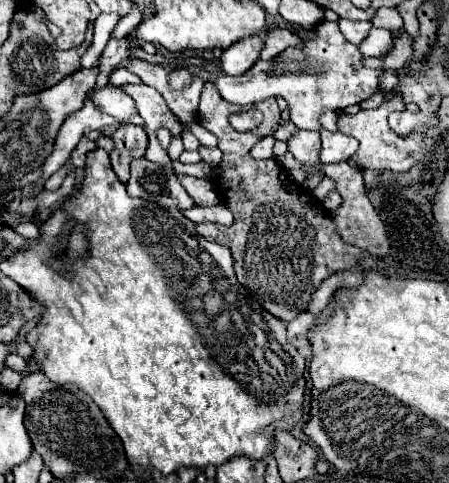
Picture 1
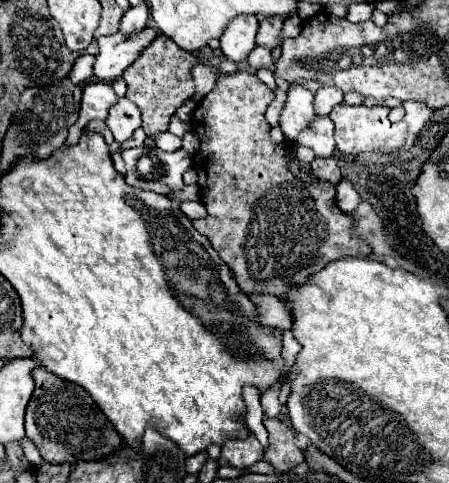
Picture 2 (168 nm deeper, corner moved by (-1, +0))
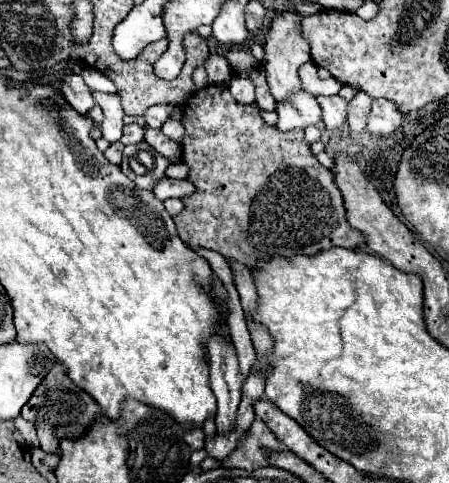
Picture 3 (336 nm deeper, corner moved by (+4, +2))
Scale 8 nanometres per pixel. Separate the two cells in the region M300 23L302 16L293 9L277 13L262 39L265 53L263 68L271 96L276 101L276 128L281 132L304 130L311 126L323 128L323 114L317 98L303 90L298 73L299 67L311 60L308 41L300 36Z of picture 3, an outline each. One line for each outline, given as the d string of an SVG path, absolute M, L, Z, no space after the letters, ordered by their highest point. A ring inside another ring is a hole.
M293 9L277 13L262 39L265 53L263 68L271 96L275 98L276 104L290 102L295 94L303 90L298 73L299 67L311 60L311 57L308 41L300 36L300 23L302 23L302 16Z
M305 90L299 91L285 104L276 104L276 128L281 132L304 130L315 126L323 128L323 114L317 98Z

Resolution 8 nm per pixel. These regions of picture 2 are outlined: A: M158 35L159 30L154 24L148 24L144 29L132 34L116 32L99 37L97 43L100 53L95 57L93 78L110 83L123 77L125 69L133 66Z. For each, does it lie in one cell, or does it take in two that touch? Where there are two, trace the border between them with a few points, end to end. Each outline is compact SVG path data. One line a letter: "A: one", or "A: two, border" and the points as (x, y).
A: one

